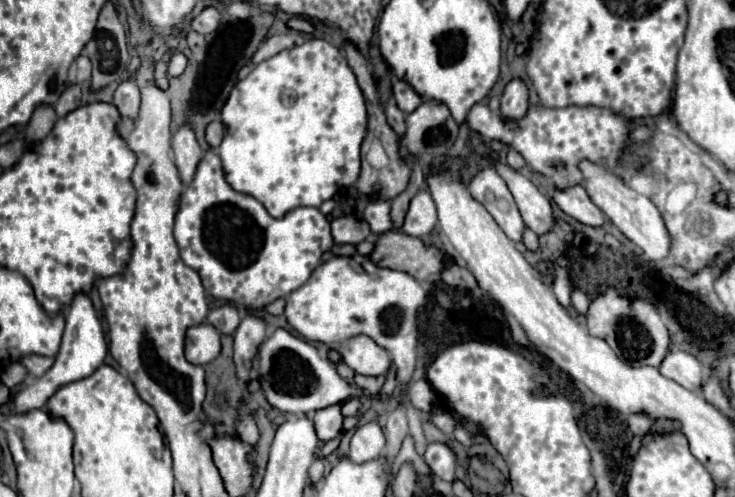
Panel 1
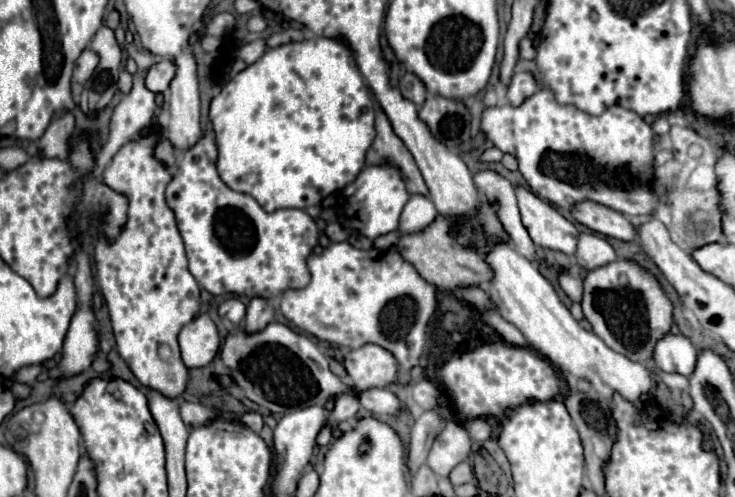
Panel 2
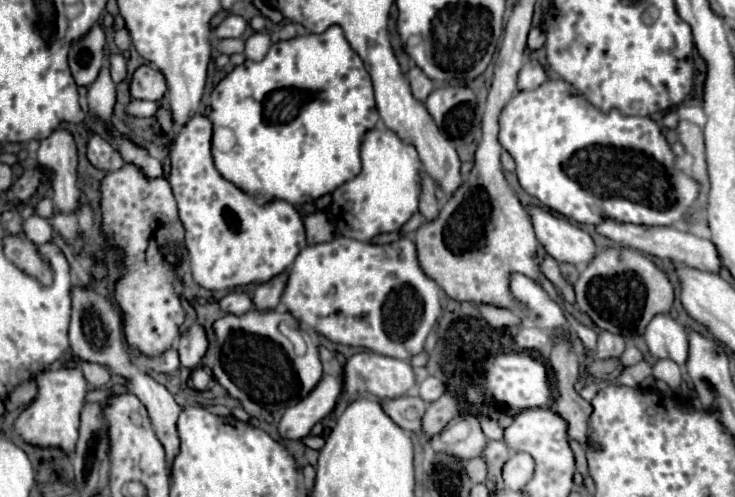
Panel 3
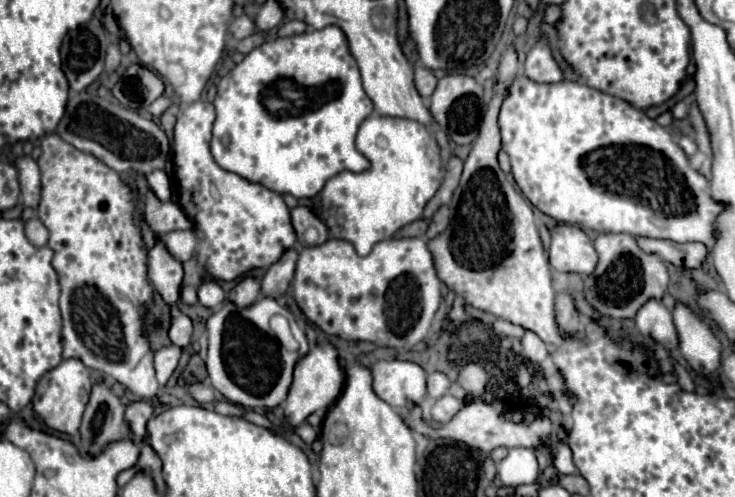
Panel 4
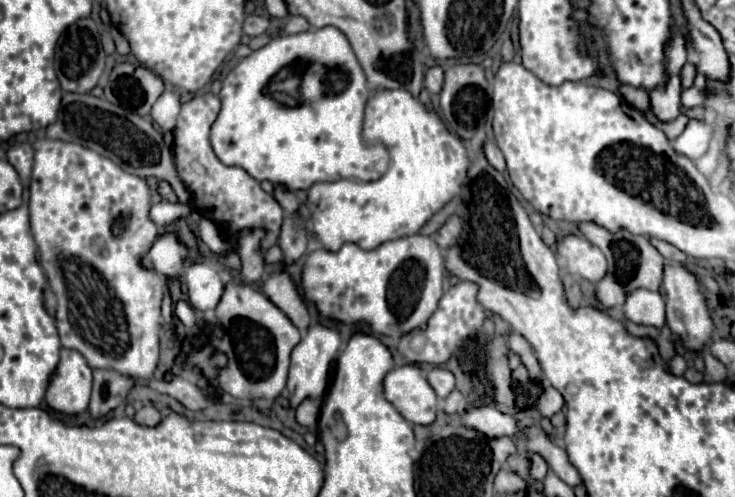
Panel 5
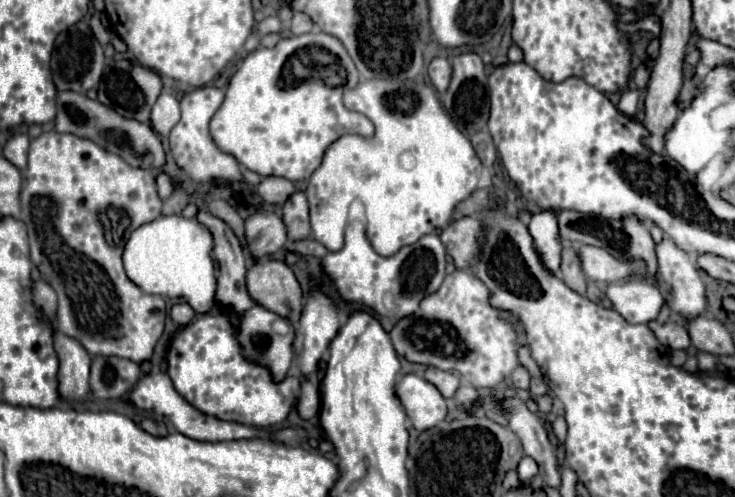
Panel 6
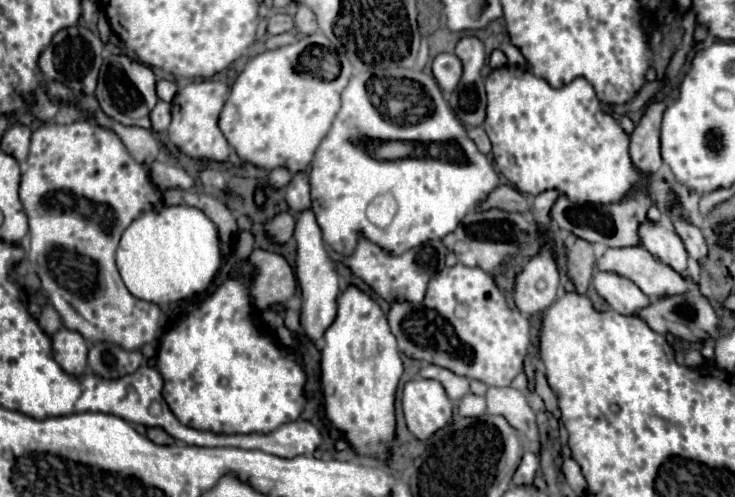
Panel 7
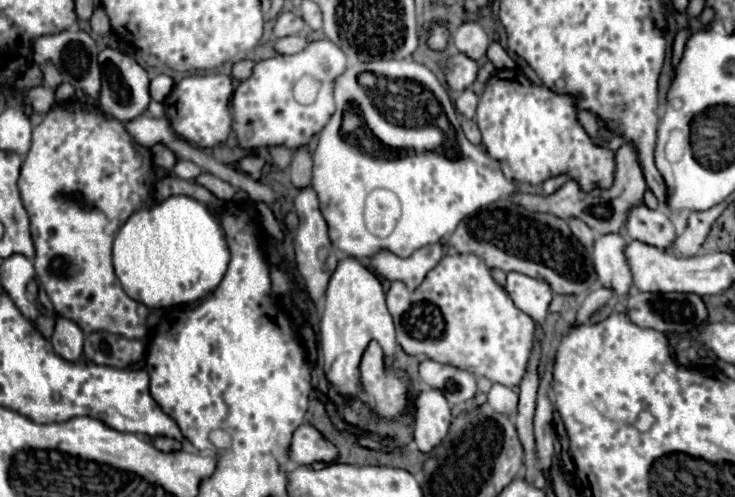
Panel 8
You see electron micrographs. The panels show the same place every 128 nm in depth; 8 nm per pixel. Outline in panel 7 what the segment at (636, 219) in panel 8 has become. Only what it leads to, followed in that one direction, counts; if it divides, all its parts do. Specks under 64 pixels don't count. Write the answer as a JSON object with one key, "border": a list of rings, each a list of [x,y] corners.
{"border":[[[646,220],[638,228],[638,236],[640,236],[640,244],[652,256],[656,256],[660,262],[672,266],[682,276],[688,276],[688,266],[686,266],[688,252],[676,232],[668,230],[662,222]]]}

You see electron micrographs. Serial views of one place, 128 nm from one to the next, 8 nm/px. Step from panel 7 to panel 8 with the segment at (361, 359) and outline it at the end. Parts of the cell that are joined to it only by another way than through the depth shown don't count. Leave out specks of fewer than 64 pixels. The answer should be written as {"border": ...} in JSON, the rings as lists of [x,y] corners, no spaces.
{"border":[[[346,256],[338,262],[334,270],[326,294],[324,294],[324,314],[320,320],[320,338],[322,338],[322,364],[328,380],[340,388],[342,394],[350,396],[360,392],[358,380],[358,362],[368,342],[374,338],[380,342],[386,362],[392,362],[396,348],[396,334],[392,324],[392,314],[386,306],[386,294],[380,278],[368,270],[358,258]]]}

